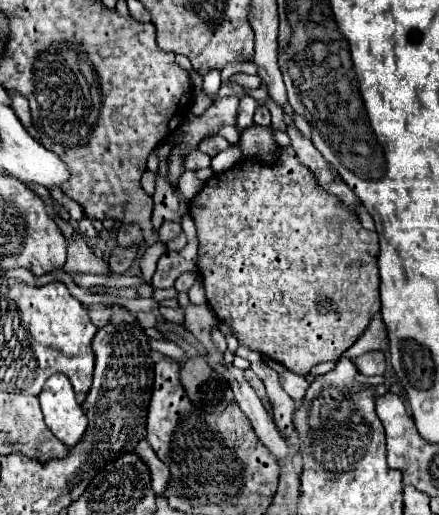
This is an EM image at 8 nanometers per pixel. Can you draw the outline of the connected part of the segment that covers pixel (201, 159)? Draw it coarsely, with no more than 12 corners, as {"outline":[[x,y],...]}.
{"outline":[[200,149],[190,151],[186,169],[210,167],[210,155]]}

